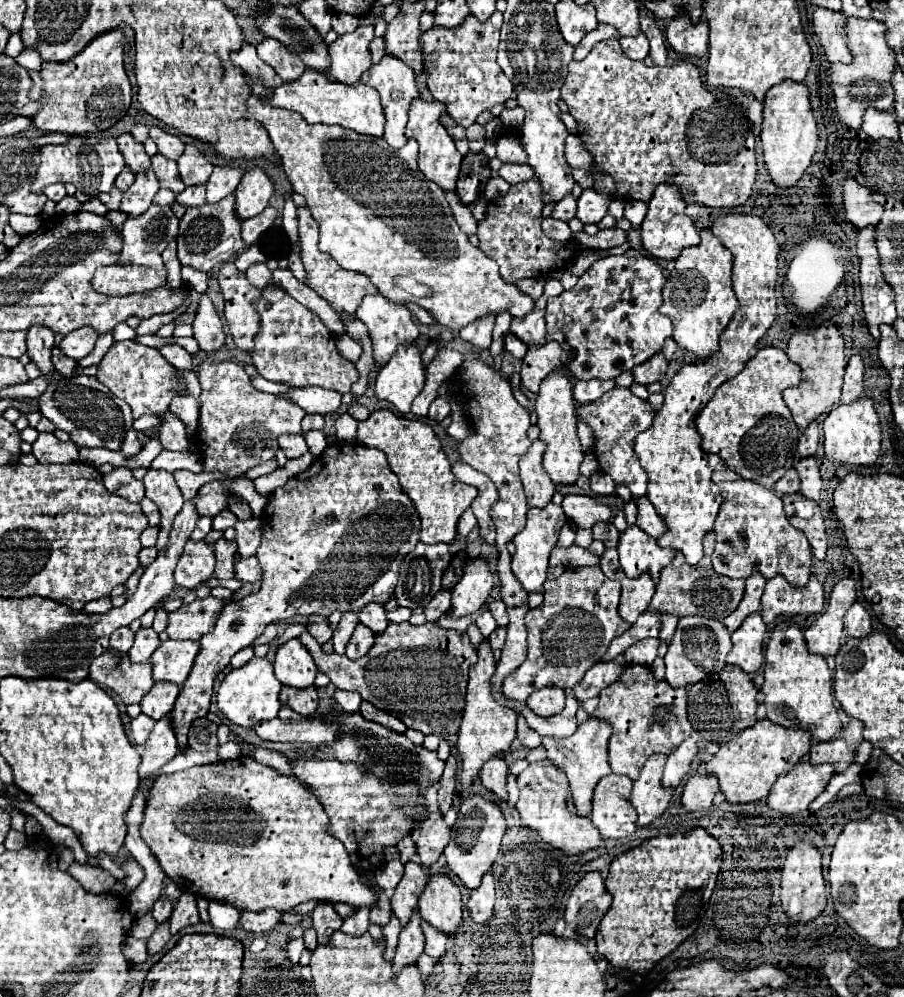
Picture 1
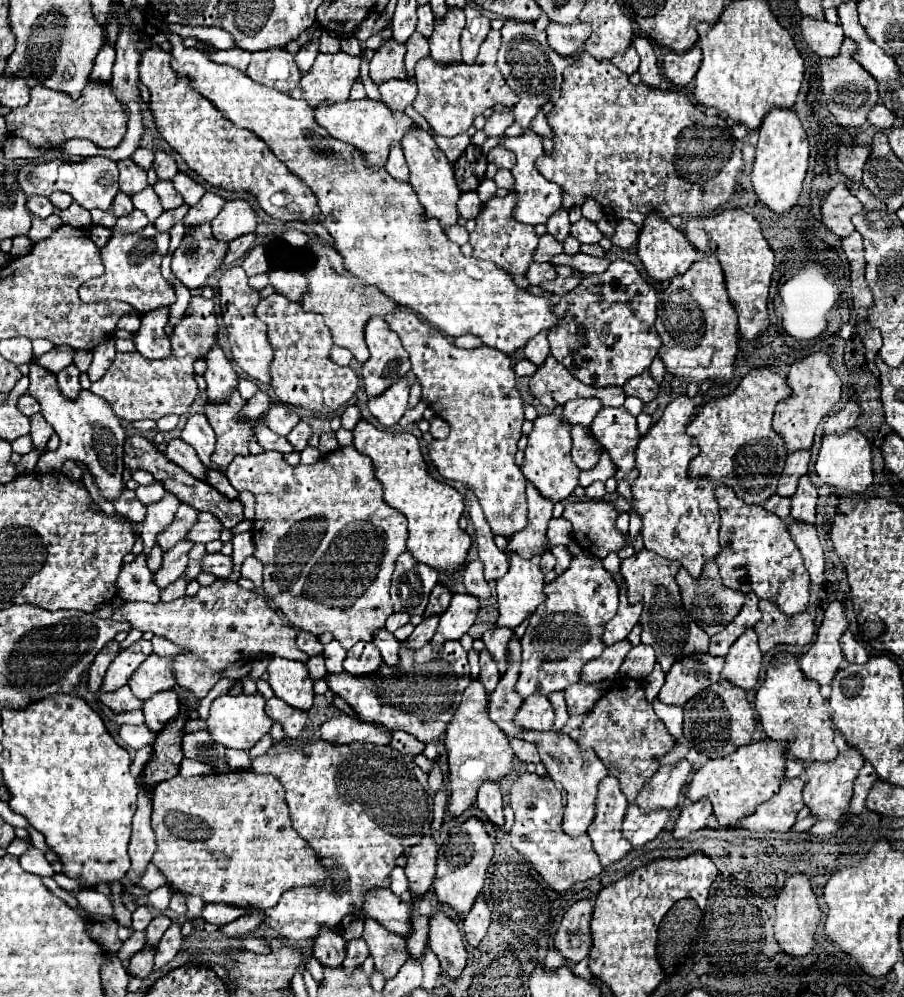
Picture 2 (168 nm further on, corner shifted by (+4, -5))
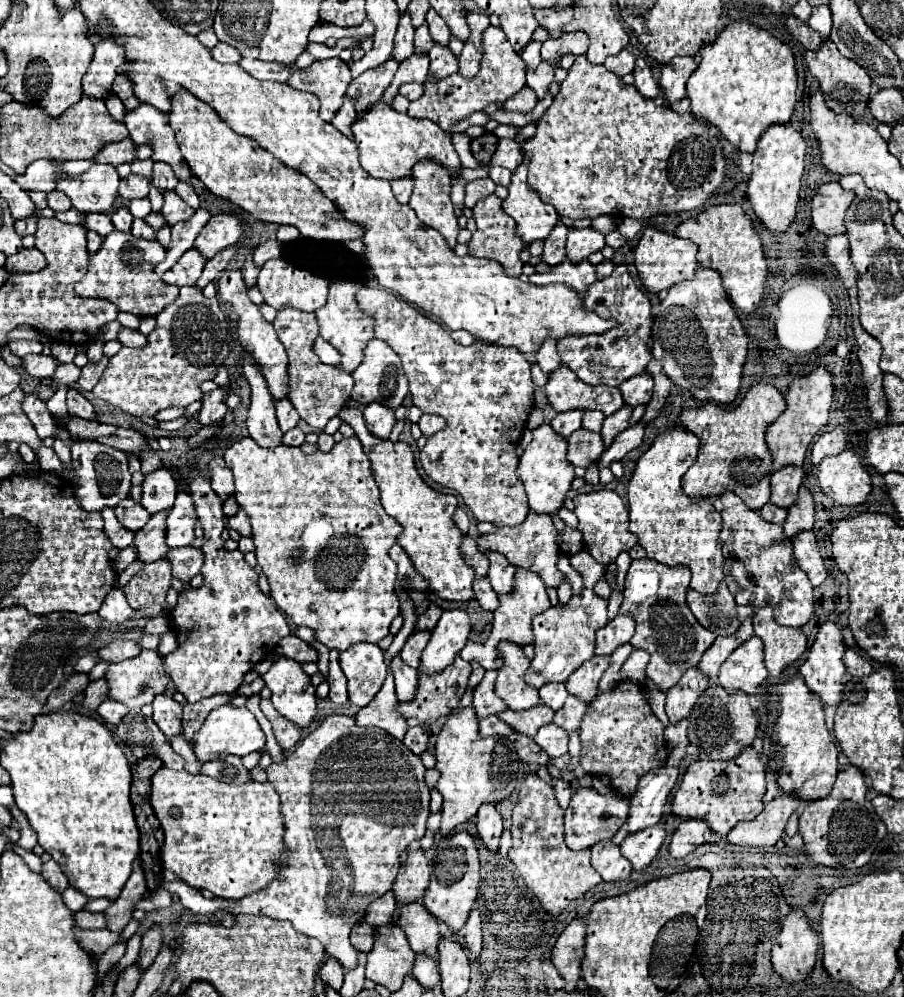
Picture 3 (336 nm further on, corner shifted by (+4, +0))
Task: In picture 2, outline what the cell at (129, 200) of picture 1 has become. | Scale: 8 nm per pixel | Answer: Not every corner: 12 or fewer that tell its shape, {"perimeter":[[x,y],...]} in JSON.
{"perimeter":[[144,212],[118,218],[114,230],[140,232],[150,222]]}

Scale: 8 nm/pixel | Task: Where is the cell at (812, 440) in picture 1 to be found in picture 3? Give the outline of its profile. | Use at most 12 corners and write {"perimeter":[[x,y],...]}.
{"perimeter":[[804,467],[772,473],[772,503],[790,507],[804,481]]}

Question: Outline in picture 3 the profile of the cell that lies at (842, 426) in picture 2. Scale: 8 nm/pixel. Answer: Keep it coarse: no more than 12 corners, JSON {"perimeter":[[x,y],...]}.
{"perimeter":[[842,425],[820,433],[812,447],[812,463],[838,455],[848,443]]}

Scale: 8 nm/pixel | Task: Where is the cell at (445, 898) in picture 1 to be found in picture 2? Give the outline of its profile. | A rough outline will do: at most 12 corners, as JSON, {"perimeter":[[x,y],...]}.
{"perimeter":[[438,910],[430,920],[430,950],[456,980],[466,966],[458,926]]}

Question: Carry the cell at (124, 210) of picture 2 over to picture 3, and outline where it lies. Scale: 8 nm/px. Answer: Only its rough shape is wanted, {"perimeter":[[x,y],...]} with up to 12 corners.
{"perimeter":[[128,207],[110,215],[118,231],[128,231],[134,217]]}

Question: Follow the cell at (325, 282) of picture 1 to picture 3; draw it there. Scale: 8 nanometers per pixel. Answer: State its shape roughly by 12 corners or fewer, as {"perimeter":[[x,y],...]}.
{"perimeter":[[356,279],[330,281],[316,311],[320,335],[342,353],[350,373],[374,337],[360,311]]}

